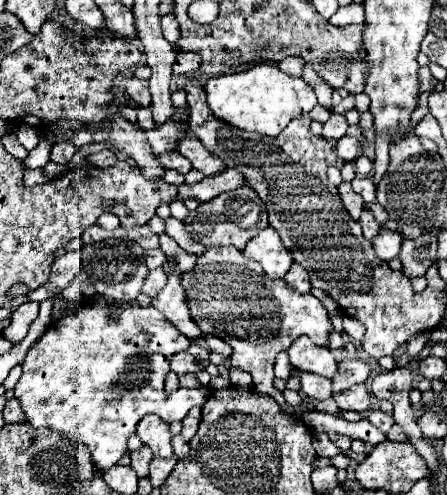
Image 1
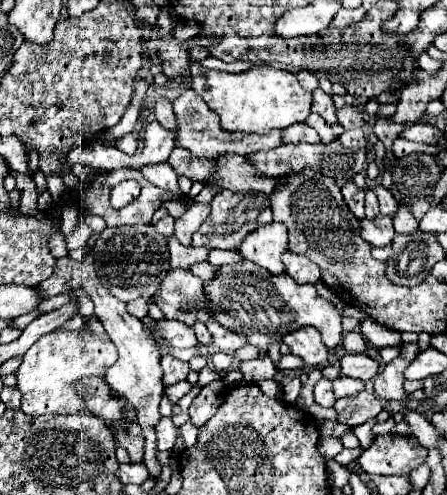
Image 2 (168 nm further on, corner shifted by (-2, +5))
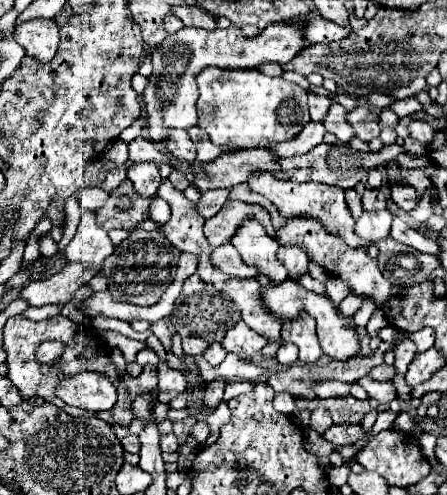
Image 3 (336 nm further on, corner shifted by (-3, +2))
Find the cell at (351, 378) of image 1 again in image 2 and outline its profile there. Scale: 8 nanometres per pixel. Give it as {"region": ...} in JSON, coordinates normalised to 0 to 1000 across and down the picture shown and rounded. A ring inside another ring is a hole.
{"region":[[[814,713],[765,721],[765,758],[770,762],[828,770],[846,754],[846,745],[850,745],[850,733],[823,717],[814,717]]]}

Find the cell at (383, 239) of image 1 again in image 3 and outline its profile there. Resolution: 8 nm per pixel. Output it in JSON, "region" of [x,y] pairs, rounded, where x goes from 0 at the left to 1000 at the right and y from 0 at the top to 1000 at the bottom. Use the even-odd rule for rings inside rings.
{"region":[[[870,424],[812,428],[812,436],[794,448],[794,473],[808,485],[821,485],[830,493],[866,481],[870,465],[875,465],[875,428]]]}

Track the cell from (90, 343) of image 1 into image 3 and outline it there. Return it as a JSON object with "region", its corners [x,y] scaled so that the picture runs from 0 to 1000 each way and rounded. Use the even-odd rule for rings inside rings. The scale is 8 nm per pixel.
{"region":[[[418,679],[409,683],[409,711],[414,715],[450,715],[463,703],[463,687],[445,679]]]}

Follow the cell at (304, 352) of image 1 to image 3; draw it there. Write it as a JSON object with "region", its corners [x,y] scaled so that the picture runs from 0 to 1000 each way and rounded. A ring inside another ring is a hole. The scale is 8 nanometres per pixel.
{"region":[[[678,634],[678,642],[664,642],[660,651],[638,651],[629,683],[633,691],[655,691],[669,703],[669,727],[678,735],[705,735],[723,719],[705,671],[705,646],[691,634]]]}

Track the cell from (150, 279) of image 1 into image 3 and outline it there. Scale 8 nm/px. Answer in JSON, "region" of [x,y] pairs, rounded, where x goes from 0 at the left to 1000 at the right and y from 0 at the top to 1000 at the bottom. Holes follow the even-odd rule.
{"region":[[[432,554],[427,562],[418,562],[409,570],[409,590],[391,614],[391,630],[378,638],[391,671],[405,675],[405,683],[414,679],[454,679],[463,691],[477,687],[494,687],[499,683],[499,667],[512,667],[526,651],[539,646],[535,626],[526,626],[526,614],[517,610],[517,602],[499,598],[499,590],[481,586],[468,574],[454,574],[454,566]]]}

